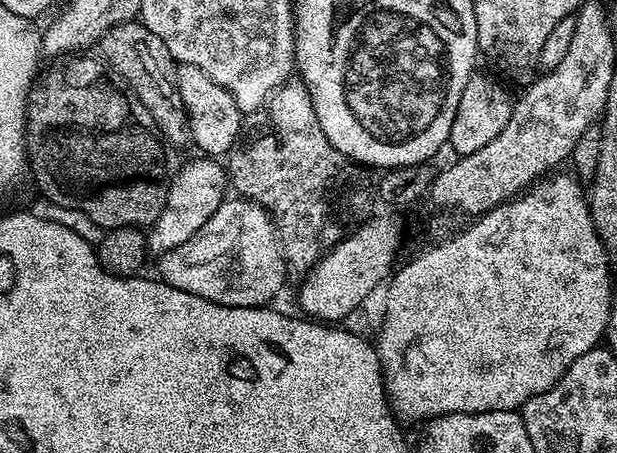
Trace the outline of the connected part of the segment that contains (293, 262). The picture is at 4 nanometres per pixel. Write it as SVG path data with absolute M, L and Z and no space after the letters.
M300 80L284 82L264 106L244 115L241 136L227 155L227 174L232 189L234 186L240 197L261 206L279 227L285 264L290 275L308 274L337 245L337 230L329 230L329 222L325 222L325 206L330 203L325 189L336 176L337 165L342 165L342 162L341 153L333 147L331 140L327 140L327 136L323 136L323 128L319 128L319 116L315 116L309 91Z

